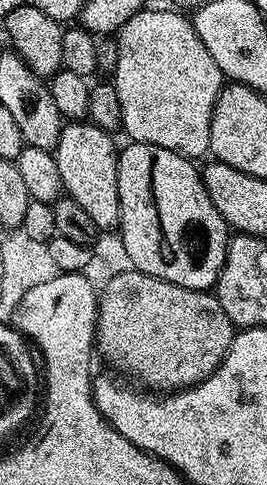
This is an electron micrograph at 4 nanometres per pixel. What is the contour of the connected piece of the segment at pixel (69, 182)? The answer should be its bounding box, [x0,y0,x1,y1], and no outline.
[54,121,120,232]

